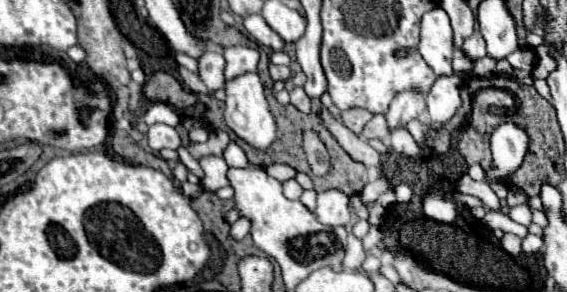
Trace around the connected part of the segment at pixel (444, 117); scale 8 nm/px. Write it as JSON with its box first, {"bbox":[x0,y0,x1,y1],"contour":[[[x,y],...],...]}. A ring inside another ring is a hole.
{"bbox":[425,76,461,130],"contour":[[[439,76],[431,88],[431,92],[425,98],[427,104],[427,116],[429,116],[429,128],[441,130],[455,114],[455,110],[461,106],[459,98],[461,80],[453,76]]]}

